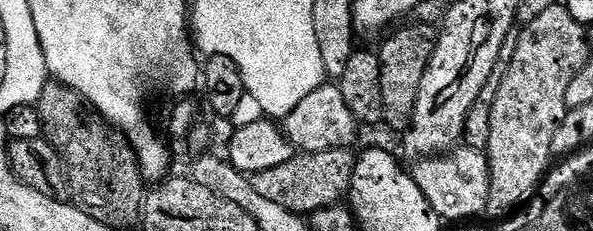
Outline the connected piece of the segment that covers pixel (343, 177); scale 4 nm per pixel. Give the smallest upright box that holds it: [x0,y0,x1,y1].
[249,148,356,214]

